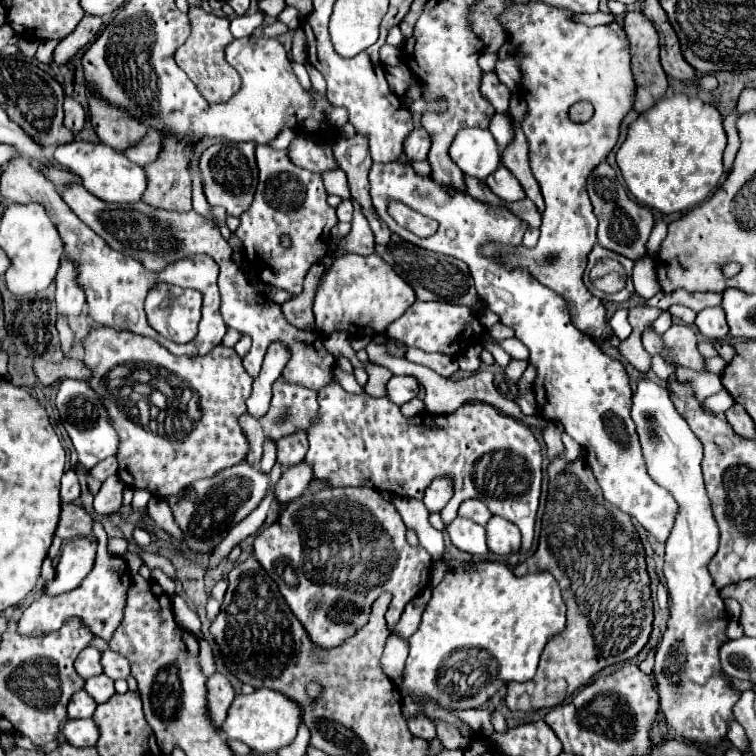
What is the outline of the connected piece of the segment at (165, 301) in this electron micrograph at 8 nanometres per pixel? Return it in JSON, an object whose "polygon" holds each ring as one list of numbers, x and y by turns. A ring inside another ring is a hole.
{"polygon":[[168,283,154,285,146,297,148,323,176,343,188,343,198,333,203,296,194,289]]}

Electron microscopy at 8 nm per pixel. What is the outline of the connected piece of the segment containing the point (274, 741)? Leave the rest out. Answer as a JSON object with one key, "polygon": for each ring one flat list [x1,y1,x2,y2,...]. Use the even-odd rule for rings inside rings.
{"polygon":[[256,689,250,695,238,695,234,699,222,731,226,739,238,739,246,743,254,753,266,755,290,745,290,741,298,733,300,721,302,721,302,709,294,699,276,693,272,689]]}

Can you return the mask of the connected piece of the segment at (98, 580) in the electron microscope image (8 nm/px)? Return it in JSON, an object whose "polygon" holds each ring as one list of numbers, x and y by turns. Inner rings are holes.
{"polygon":[[97,521,93,524,94,536,97,538,98,546,96,552,96,565,94,569,88,573,88,577,72,591,58,595,58,597,40,597,36,599,22,615,20,623,18,623,18,633,20,635,46,635,52,633,56,629,62,627,62,623,68,617,82,617,86,621,86,625,90,627,90,631,98,637,102,637,104,641,112,639,112,633,118,629,120,619,124,617,124,605,126,605,126,591,132,583,130,577,130,569,126,565,126,561,118,555,110,555,108,553,108,535,104,531,101,524]]}

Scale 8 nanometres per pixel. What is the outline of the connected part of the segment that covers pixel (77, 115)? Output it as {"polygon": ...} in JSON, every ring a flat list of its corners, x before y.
{"polygon":[[66,99,64,101,64,125,72,131,72,133,78,133,82,127,84,127,84,119,86,119,86,113,82,109,82,105,74,99]]}

